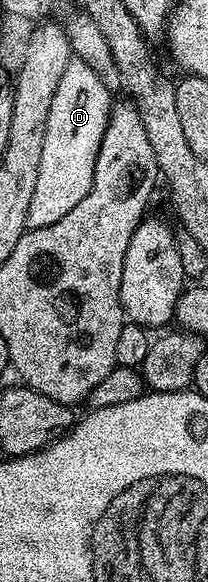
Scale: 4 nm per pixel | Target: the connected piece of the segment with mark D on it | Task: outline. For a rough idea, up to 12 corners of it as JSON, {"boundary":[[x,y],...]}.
{"boundary":[[73,59],[57,83],[27,229],[93,187],[113,93]]}

